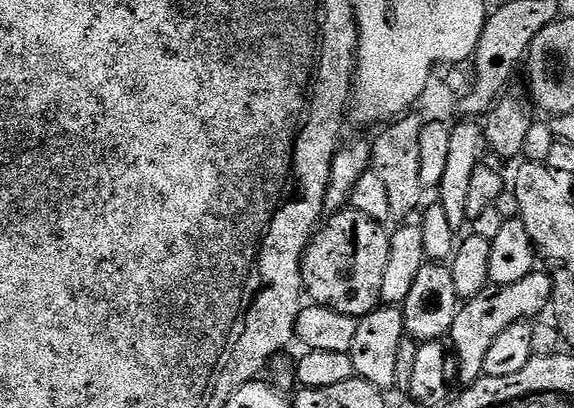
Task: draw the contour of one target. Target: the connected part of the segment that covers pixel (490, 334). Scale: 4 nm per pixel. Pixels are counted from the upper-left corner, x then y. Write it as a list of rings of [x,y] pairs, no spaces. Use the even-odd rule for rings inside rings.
[[[534,272],[522,280],[509,286],[489,285],[478,296],[467,299],[456,312],[456,319],[452,325],[450,341],[454,358],[460,361],[460,378],[464,384],[477,382],[484,374],[484,361],[486,352],[490,352],[490,344],[506,332],[516,322],[527,323],[528,318],[540,314],[549,309],[552,301],[552,281],[547,273]],[[456,349],[456,354],[455,350]]]

